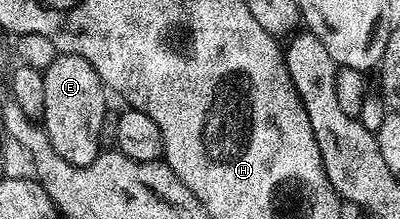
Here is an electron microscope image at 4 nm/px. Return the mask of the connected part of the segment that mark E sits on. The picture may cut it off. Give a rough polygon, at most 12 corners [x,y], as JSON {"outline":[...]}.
{"outline":[[58,53],[43,125],[67,164],[103,150],[106,87],[87,60]]}

